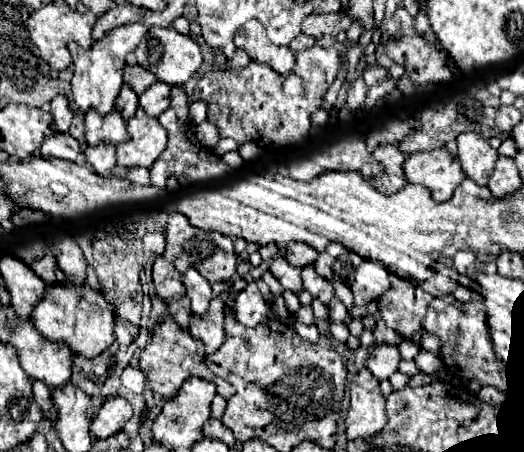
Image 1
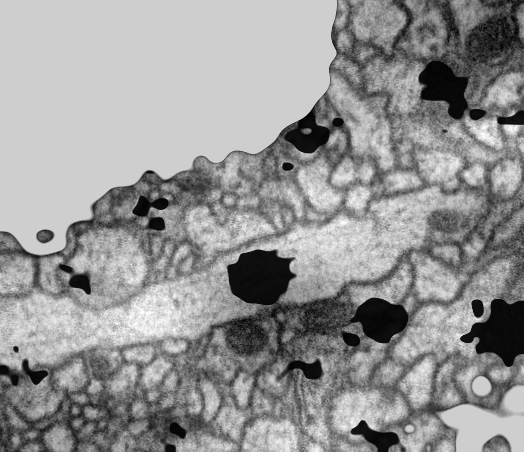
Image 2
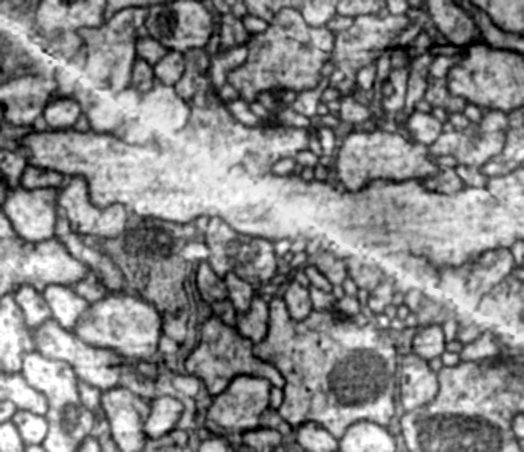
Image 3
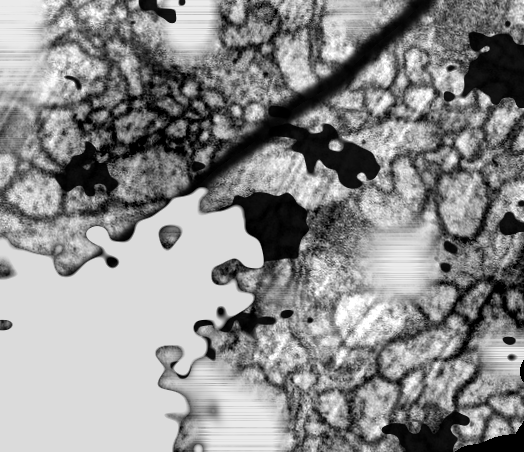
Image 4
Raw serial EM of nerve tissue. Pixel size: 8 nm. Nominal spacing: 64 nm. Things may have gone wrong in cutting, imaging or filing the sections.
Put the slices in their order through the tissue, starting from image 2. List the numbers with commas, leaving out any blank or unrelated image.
2, 1, 3, 4

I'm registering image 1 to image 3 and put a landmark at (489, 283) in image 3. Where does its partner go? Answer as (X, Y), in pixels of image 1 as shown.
(430, 291)

